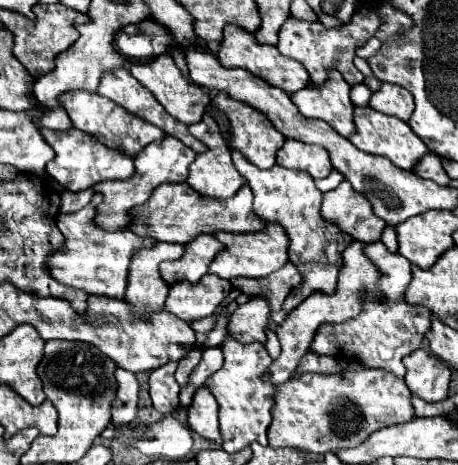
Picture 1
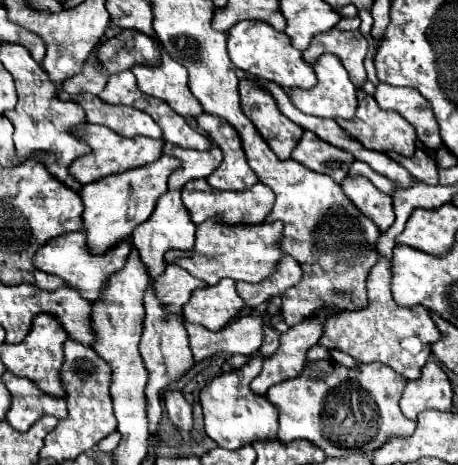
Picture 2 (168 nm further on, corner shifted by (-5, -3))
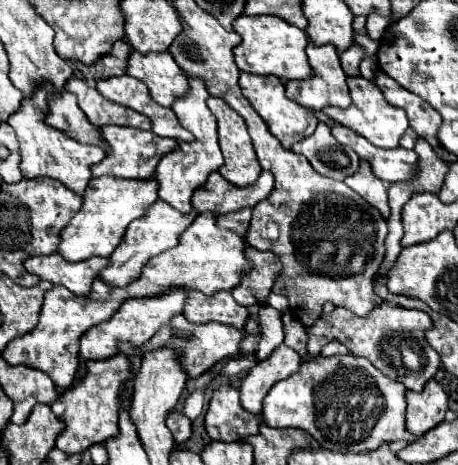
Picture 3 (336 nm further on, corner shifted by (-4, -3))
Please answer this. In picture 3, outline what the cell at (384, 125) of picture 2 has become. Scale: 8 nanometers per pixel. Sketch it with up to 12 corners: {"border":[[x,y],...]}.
{"border":[[363,76],[347,78],[353,104],[323,108],[373,146],[397,148],[409,128]]}

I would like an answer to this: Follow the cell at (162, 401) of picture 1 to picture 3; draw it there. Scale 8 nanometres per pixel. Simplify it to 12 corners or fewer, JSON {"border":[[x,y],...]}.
{"border":[[169,412],[167,428],[177,444],[191,436],[191,420],[185,414]]}

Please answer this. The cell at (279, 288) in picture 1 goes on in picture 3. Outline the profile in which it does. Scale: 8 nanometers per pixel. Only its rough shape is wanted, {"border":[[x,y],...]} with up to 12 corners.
{"border":[[247,248],[249,276],[231,294],[263,306],[283,266],[273,252]]}

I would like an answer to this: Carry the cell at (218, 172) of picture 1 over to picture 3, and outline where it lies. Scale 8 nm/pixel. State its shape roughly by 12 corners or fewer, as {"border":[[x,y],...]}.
{"border":[[221,98],[207,106],[217,118],[225,164],[235,186],[253,184],[261,166],[243,118]]}

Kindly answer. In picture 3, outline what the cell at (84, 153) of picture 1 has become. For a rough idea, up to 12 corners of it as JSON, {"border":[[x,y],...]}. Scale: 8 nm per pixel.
{"border":[[103,126],[107,156],[91,174],[153,178],[171,138]]}

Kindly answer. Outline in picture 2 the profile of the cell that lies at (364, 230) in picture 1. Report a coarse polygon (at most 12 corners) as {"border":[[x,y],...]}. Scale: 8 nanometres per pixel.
{"border":[[364,176],[342,182],[346,196],[384,232],[394,222],[392,196]]}

